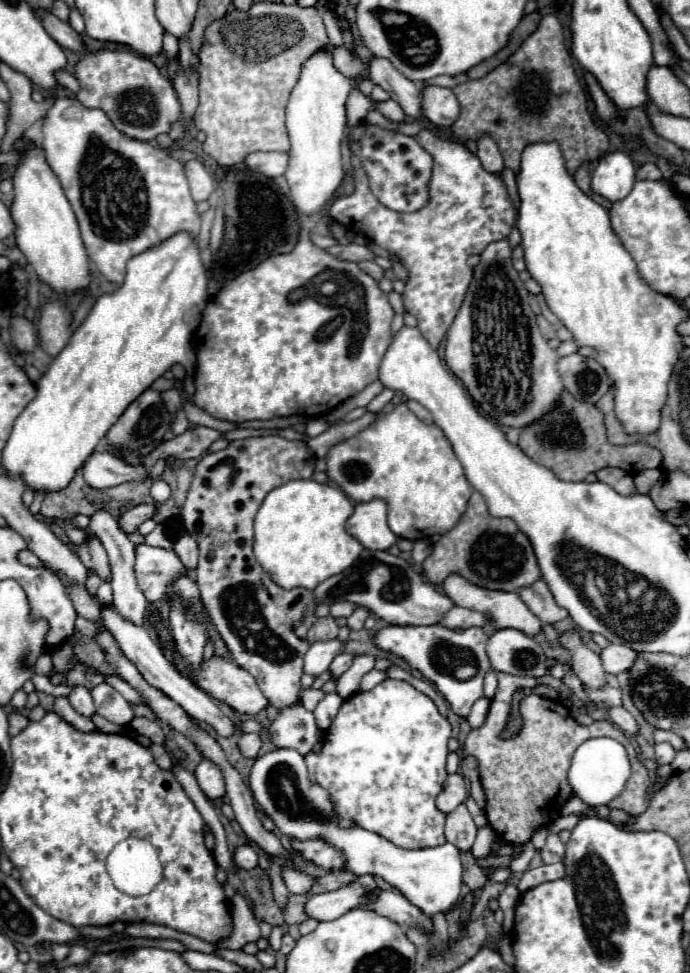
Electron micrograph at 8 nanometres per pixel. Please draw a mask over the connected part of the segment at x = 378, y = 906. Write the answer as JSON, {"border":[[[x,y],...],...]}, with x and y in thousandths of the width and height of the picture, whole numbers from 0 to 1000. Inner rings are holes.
{"border":[[[545,913],[539,917],[536,927],[530,929],[533,935],[548,937],[551,941],[559,941],[577,950],[588,950],[588,952],[614,952],[620,958],[626,954],[623,946],[612,939],[609,933],[597,931],[577,915],[557,915],[557,913]]]}

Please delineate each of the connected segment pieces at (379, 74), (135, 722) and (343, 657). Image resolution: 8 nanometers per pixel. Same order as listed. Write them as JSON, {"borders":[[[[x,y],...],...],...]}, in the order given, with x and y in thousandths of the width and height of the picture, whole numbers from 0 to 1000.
{"borders":[[[[536,60],[533,62],[533,78],[542,86],[557,90],[571,105],[583,109],[583,113],[597,121],[612,121],[609,113],[609,90],[603,84],[591,82],[583,74],[577,74],[565,62],[559,60]]],[[[191,738],[188,748],[191,748],[197,754],[203,754],[203,756],[217,758],[217,763],[223,763],[223,765],[238,765],[238,752],[225,740]]],[[[493,672],[493,674],[487,674],[484,680],[475,687],[475,691],[481,693],[481,697],[490,697],[493,693],[499,693],[510,684],[510,678],[513,678],[510,672]]]]}

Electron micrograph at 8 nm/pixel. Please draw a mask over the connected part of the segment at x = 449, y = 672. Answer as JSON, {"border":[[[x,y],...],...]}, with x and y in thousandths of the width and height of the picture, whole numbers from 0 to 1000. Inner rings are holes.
{"border":[[[557,643],[542,652],[542,660],[554,670],[568,670],[580,674],[594,687],[606,689],[614,697],[632,703],[641,715],[649,719],[658,734],[675,738],[684,724],[699,717],[699,695],[713,687],[704,674],[707,652],[701,645],[678,645],[678,647],[652,647],[646,643]],[[687,684],[690,693],[678,699],[661,697],[661,687]]]}

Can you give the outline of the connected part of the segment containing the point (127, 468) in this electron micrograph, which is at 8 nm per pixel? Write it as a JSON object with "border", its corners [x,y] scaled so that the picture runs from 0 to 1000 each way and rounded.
{"border":[[[133,465],[119,477],[119,487],[133,502],[159,502],[188,493],[209,493],[212,481],[183,477],[162,465]]]}

